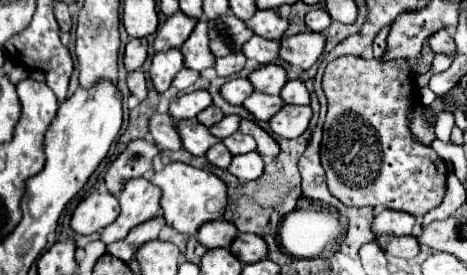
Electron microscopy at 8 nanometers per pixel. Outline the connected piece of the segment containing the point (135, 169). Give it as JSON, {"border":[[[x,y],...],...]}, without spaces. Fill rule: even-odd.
{"border":[[[130,141],[128,147],[114,159],[114,163],[104,175],[108,191],[112,195],[118,195],[130,179],[152,175],[152,159],[158,153],[160,151],[156,151],[156,147],[150,141]]]}

